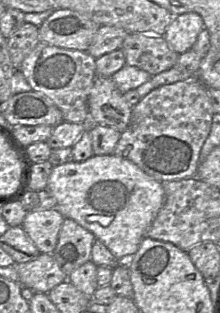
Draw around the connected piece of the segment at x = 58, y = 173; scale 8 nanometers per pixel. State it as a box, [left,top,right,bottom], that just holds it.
[21,154,165,262]

